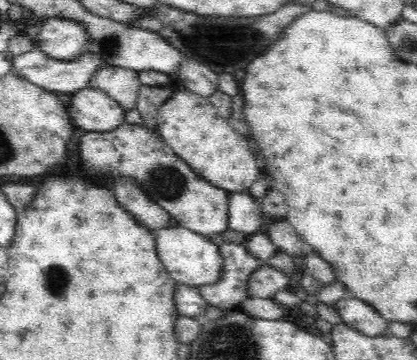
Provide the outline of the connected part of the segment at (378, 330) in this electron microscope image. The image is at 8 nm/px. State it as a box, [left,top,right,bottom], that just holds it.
[334,298,389,336]

